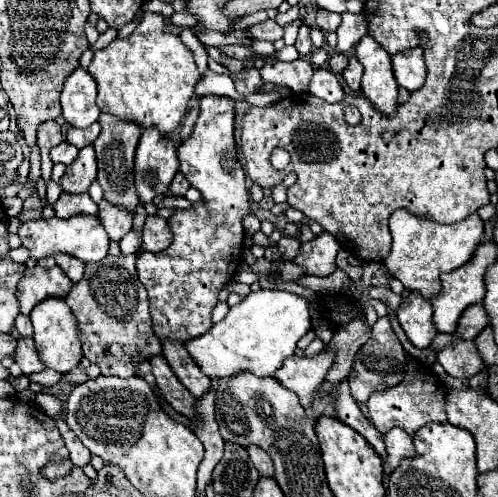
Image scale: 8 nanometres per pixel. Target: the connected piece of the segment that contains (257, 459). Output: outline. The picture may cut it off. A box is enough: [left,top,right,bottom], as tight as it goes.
[246,445,274,477]

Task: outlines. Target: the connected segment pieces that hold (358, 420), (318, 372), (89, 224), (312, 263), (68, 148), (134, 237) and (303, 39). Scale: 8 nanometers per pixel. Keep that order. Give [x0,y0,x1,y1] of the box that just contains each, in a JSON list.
[[334,379,386,455],[274,351,334,407],[18,215,110,263],[294,233,340,277],[50,141,78,165],[120,231,142,255],[294,23,312,57]]

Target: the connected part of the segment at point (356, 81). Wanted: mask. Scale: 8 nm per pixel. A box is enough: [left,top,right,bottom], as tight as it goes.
[342,57,362,91]

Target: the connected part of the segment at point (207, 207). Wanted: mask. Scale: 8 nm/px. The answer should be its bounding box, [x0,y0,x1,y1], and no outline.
[136,95,250,341]

